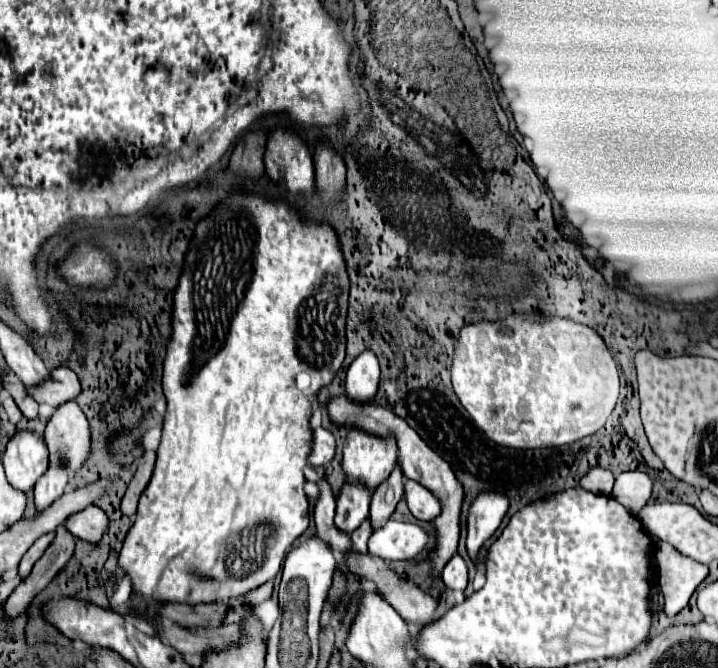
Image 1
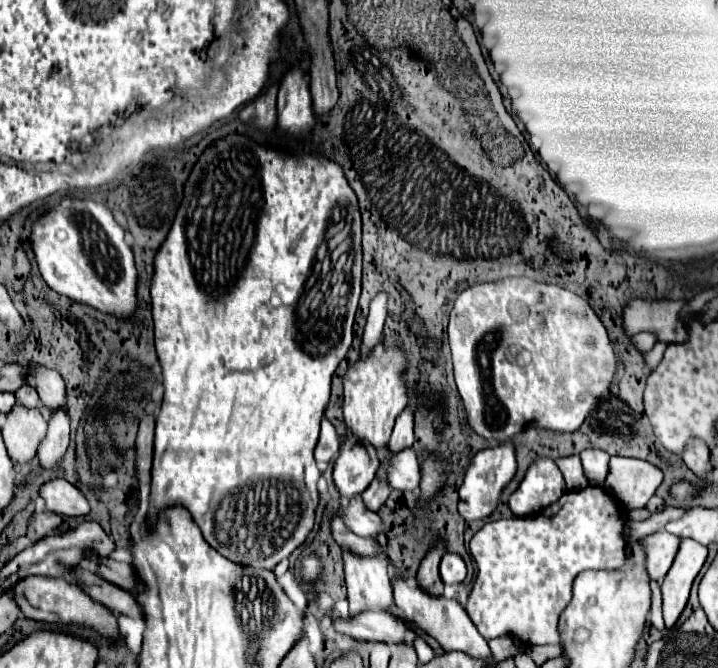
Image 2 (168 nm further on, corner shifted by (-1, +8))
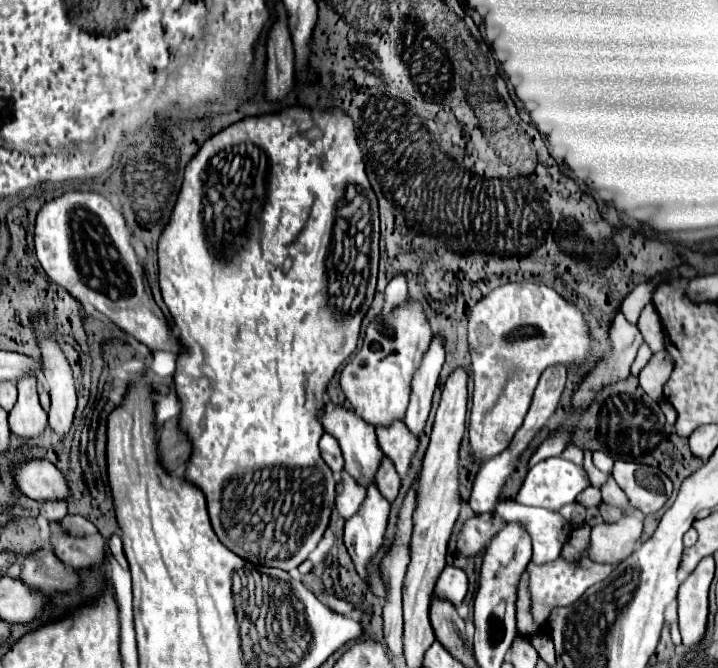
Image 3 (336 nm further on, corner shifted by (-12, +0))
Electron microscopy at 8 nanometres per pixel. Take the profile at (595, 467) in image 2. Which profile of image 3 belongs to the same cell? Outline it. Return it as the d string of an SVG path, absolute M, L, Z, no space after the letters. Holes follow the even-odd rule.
M596 450L596 452L594 452L594 464L596 464L596 468L598 468L598 470L602 470L602 472L610 474L610 472L612 472L612 464L614 464L614 460L612 460L608 454L604 454L604 452Z

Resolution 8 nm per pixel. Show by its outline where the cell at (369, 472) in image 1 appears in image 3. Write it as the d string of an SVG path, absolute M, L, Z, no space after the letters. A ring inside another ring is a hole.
M406 300L388 316L376 316L368 324L362 348L350 356L350 362L340 374L346 398L368 424L392 424L392 420L404 418L412 374L420 366L420 356L428 348L428 340L432 340L432 328L420 302Z

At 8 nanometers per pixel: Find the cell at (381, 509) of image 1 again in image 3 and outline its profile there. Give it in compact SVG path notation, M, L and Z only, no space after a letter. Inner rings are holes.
M436 334L432 338L428 350L422 356L420 368L416 370L416 374L412 378L410 404L408 404L404 422L414 436L420 436L420 432L424 430L442 364L444 364L444 336Z

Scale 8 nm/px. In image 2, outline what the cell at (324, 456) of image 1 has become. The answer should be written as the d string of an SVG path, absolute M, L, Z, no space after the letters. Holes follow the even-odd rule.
M323 418L321 420L321 436L319 436L319 442L315 448L315 460L319 464L327 464L327 462L335 460L337 452L339 452L339 438L337 438L335 426L327 418Z

